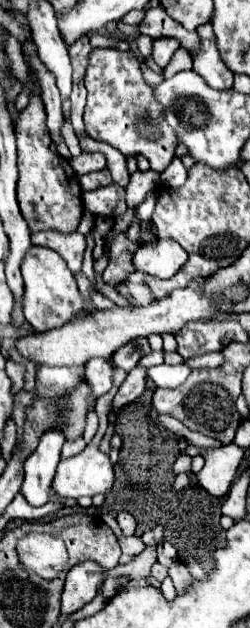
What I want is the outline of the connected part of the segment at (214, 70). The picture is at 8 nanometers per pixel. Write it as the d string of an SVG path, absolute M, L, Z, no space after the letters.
M210 22L196 28L200 38L200 48L194 54L194 72L198 72L212 88L228 90L232 88L232 72L226 70L226 64L220 60L218 48L214 46L214 32L210 30Z

